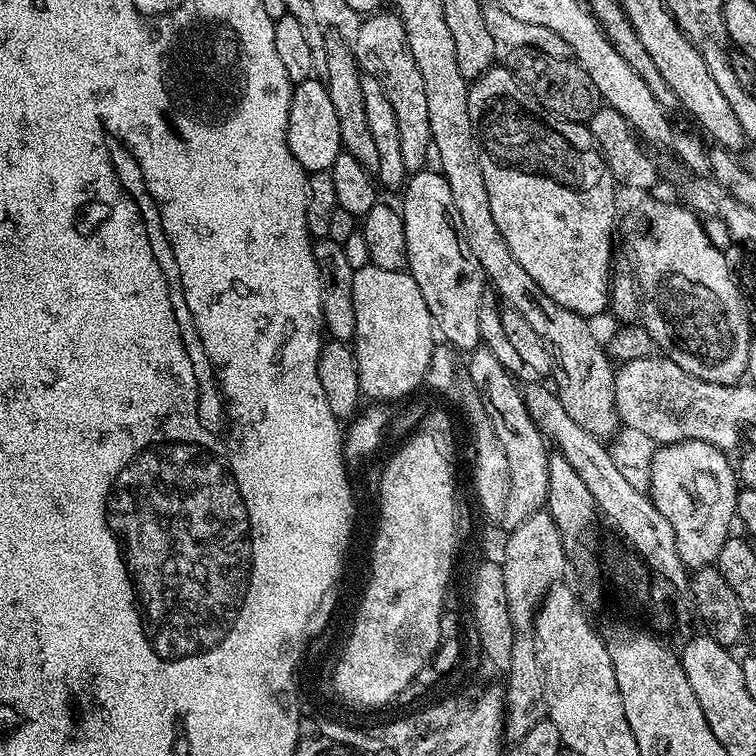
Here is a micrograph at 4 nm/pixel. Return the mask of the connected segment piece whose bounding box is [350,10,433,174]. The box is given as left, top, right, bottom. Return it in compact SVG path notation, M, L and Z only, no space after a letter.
M377 10L365 15L364 20L356 28L356 37L351 38L350 47L363 75L378 78L382 90L386 90L386 98L390 98L390 106L394 109L394 118L398 118L398 135L402 159L406 170L411 174L421 171L430 160L433 151L430 134L430 113L426 107L426 86L422 82L422 74L418 70L418 62L414 62L414 54L410 54L410 42L406 38L404 24L395 11Z

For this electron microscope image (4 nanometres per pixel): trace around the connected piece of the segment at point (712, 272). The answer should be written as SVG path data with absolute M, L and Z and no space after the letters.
M648 200L644 204L644 212L632 212L625 220L623 217L624 244L632 255L631 271L640 293L638 320L649 332L655 347L682 366L686 374L694 374L696 378L708 382L735 384L748 371L754 327L746 322L741 311L740 300L737 300L736 290L732 287L730 266L723 251L712 245L707 230L696 217L699 215L691 207L681 204L659 204L656 200Z

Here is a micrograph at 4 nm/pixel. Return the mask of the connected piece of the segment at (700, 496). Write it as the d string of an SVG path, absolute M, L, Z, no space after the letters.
M678 440L673 444L659 445L656 453L652 455L652 460L648 463L647 495L651 496L654 506L662 510L666 522L670 522L670 527L674 530L674 542L678 546L678 558L682 558L685 569L715 565L722 546L733 531L738 472L733 461L732 464L728 461L728 456L729 453L725 449L715 448L706 442Z

